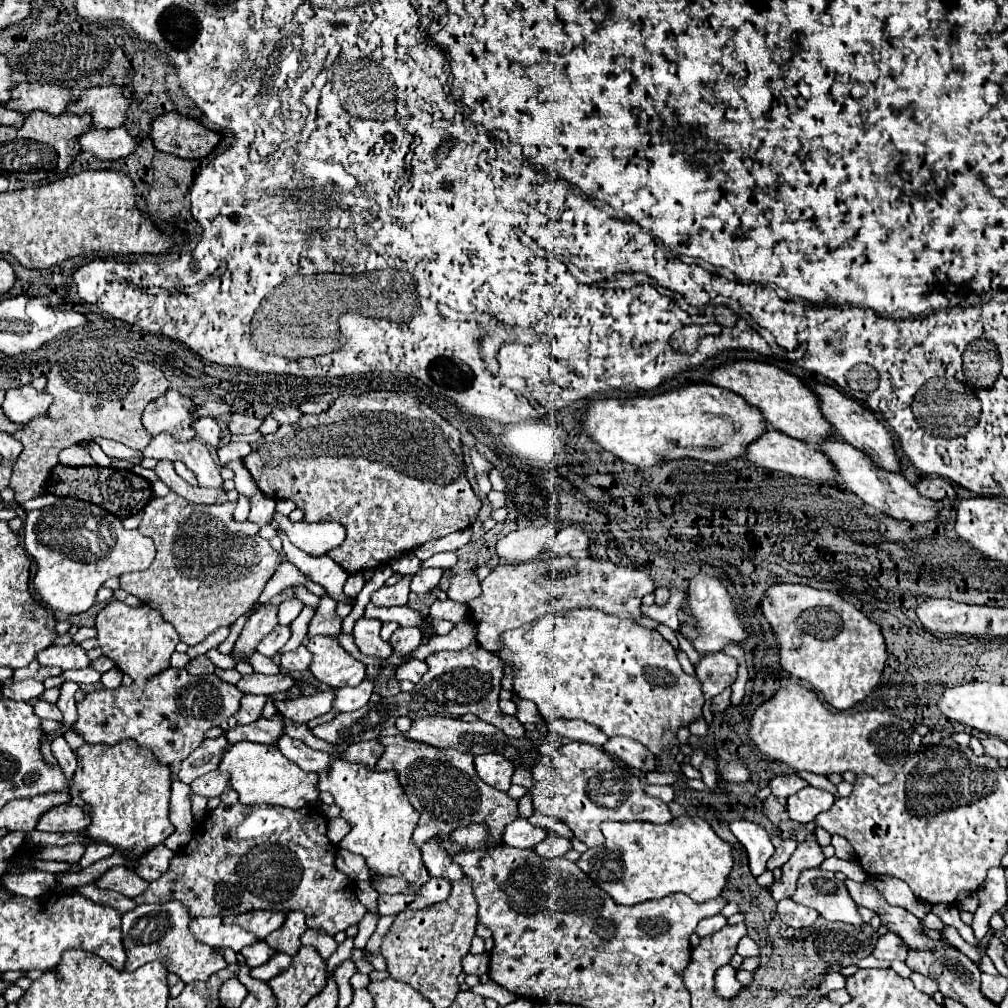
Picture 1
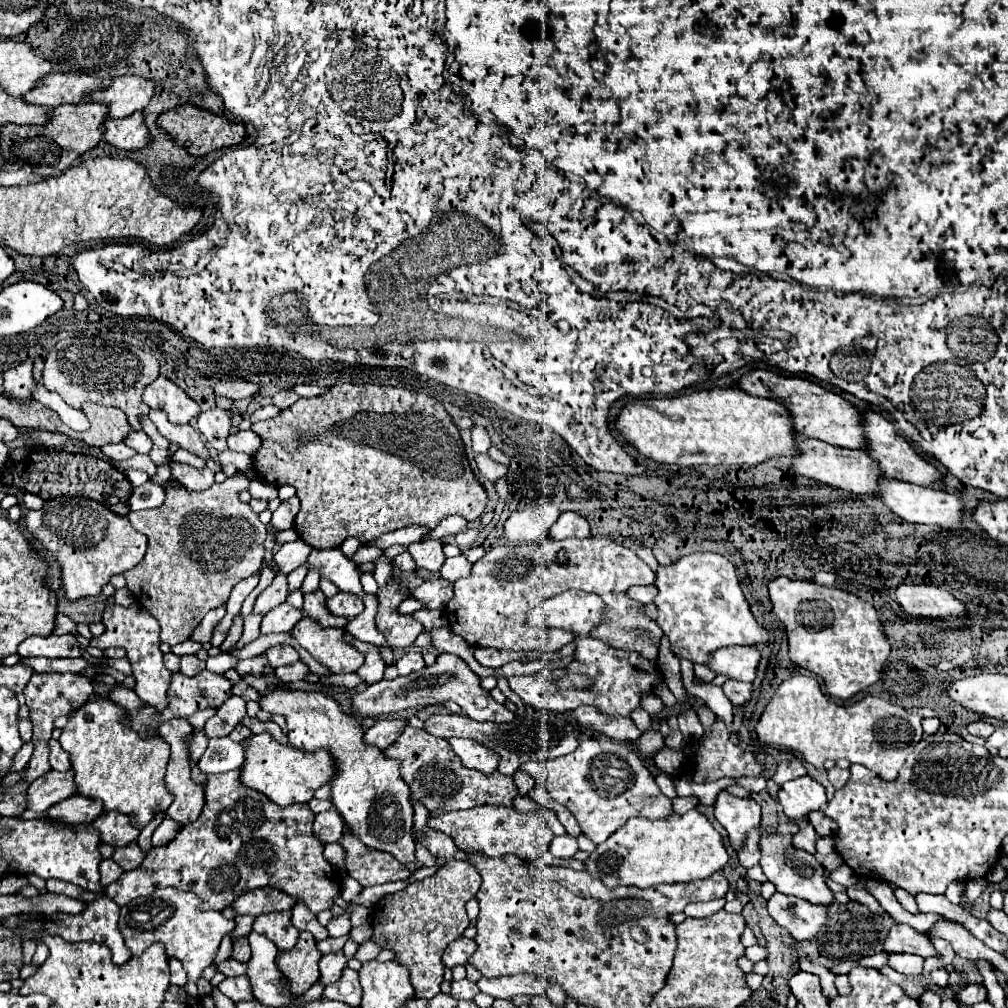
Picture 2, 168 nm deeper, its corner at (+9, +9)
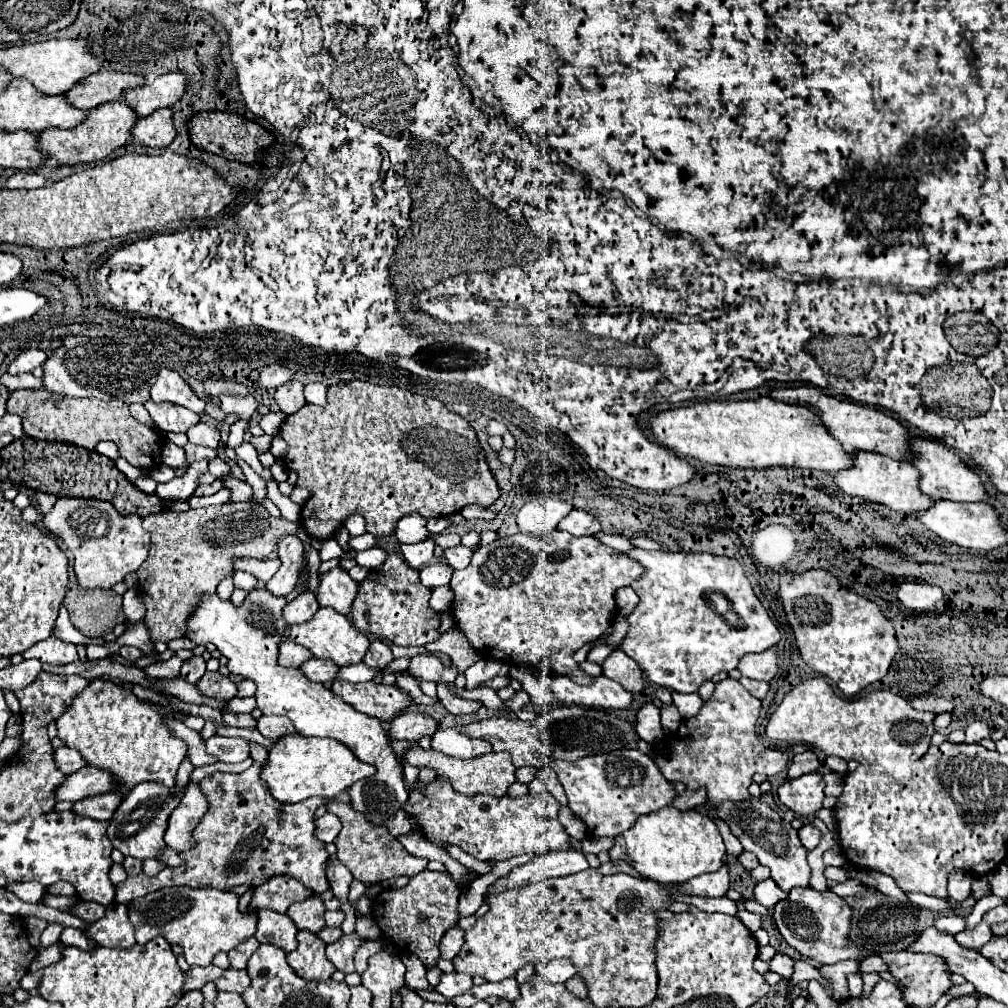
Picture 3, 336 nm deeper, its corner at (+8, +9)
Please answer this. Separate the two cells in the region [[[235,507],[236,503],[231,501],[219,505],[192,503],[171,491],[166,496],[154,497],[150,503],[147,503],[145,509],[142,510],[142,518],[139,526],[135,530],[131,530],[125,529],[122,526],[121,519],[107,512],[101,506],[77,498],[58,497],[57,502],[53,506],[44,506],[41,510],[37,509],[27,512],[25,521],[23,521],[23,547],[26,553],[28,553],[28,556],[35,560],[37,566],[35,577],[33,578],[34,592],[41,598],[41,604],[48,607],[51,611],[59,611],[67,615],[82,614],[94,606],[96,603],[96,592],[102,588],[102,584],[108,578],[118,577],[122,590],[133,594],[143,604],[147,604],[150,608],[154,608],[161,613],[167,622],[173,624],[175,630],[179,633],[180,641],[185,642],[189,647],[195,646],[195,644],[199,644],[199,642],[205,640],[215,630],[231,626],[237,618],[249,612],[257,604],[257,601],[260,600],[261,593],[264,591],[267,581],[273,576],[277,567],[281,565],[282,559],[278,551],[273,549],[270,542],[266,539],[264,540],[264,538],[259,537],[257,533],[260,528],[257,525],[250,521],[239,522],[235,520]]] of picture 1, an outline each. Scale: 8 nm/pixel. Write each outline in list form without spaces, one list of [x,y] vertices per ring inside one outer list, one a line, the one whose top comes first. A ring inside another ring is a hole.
[[[173,491],[164,497],[154,497],[142,510],[141,522],[136,529],[153,540],[155,558],[146,570],[118,577],[122,590],[161,613],[167,622],[173,624],[180,641],[189,647],[199,644],[215,630],[231,626],[237,618],[249,612],[260,600],[267,581],[281,565],[278,551],[257,534],[260,529],[257,525],[235,520],[235,507],[236,503],[231,501],[219,505],[192,503]]]
[[[58,497],[53,506],[27,512],[23,521],[23,547],[36,562],[34,592],[51,611],[82,614],[96,603],[96,592],[111,577],[146,570],[156,548],[137,529],[125,529],[121,519],[101,506],[71,497]]]

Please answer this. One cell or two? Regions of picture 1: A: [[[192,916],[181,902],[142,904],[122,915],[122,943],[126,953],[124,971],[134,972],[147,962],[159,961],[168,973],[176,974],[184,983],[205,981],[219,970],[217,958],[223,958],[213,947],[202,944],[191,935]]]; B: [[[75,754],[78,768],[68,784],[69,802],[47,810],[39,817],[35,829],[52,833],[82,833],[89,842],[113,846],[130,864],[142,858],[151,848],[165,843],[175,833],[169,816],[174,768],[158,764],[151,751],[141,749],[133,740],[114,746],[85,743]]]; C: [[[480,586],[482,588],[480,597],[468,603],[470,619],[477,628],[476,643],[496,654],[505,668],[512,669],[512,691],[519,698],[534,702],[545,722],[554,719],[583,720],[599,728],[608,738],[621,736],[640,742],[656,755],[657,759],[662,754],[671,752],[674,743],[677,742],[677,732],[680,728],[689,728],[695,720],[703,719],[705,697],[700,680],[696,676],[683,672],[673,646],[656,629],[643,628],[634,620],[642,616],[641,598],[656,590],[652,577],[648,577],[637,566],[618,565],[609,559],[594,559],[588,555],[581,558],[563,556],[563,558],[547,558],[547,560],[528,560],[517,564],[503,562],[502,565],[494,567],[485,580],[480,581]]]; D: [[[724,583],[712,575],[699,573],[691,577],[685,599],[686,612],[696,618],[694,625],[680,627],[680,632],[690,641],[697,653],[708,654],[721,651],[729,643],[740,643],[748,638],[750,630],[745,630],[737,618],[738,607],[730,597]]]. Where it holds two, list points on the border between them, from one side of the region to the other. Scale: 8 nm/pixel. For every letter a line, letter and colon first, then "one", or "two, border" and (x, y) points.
A: one
B: two, border (68, 803), (79, 806), (90, 818), (82, 832)
C: two, border (633, 619), (588, 607), (545, 613), (507, 630), (499, 638), (499, 647), (493, 652)
D: one

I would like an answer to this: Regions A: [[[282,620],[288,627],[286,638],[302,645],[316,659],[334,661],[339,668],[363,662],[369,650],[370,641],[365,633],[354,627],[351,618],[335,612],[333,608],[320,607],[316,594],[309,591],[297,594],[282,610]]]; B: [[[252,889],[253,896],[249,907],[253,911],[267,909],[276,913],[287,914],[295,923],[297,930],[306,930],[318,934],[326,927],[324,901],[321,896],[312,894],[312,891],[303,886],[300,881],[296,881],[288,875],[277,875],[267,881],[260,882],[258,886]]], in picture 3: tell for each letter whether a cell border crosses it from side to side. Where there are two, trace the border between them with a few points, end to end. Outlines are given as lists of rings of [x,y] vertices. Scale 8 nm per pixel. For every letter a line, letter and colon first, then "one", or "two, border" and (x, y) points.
A: two, border (320, 608), (307, 620), (292, 624), (288, 628)
B: two, border (311, 893), (306, 898), (293, 902), (288, 907), (287, 913)

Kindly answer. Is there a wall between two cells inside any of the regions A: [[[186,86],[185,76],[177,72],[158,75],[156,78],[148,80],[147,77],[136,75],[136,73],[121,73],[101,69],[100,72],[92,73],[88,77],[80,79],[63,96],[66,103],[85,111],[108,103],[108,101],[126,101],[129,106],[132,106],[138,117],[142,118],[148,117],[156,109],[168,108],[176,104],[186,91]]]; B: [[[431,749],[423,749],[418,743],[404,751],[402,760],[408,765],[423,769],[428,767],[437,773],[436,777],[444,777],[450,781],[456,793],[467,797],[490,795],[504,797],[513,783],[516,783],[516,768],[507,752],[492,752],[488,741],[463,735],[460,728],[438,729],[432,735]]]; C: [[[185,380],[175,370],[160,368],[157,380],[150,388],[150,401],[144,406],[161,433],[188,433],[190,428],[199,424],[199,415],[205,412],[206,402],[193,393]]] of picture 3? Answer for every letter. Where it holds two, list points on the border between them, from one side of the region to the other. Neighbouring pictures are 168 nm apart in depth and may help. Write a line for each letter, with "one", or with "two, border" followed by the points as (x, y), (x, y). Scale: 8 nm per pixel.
A: two, border (148, 80), (143, 84), (127, 88), (120, 95), (120, 99)
B: two, border (432, 748), (454, 758), (461, 759), (473, 758), (491, 752)
C: two, border (150, 400), (179, 404), (199, 414)

